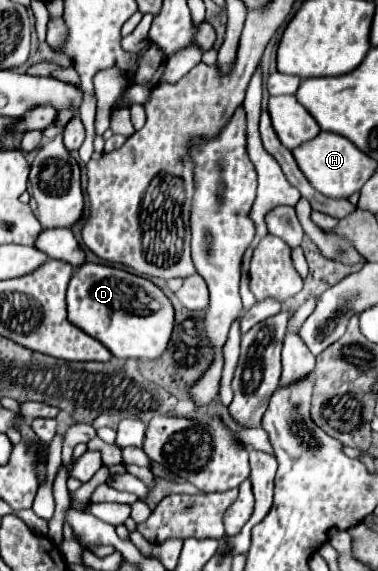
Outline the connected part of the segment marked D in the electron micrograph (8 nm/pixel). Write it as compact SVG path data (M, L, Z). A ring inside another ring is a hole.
M82 263L72 273L66 303L70 323L100 341L114 357L156 359L170 343L174 327L172 303L146 277L138 277L110 265Z

